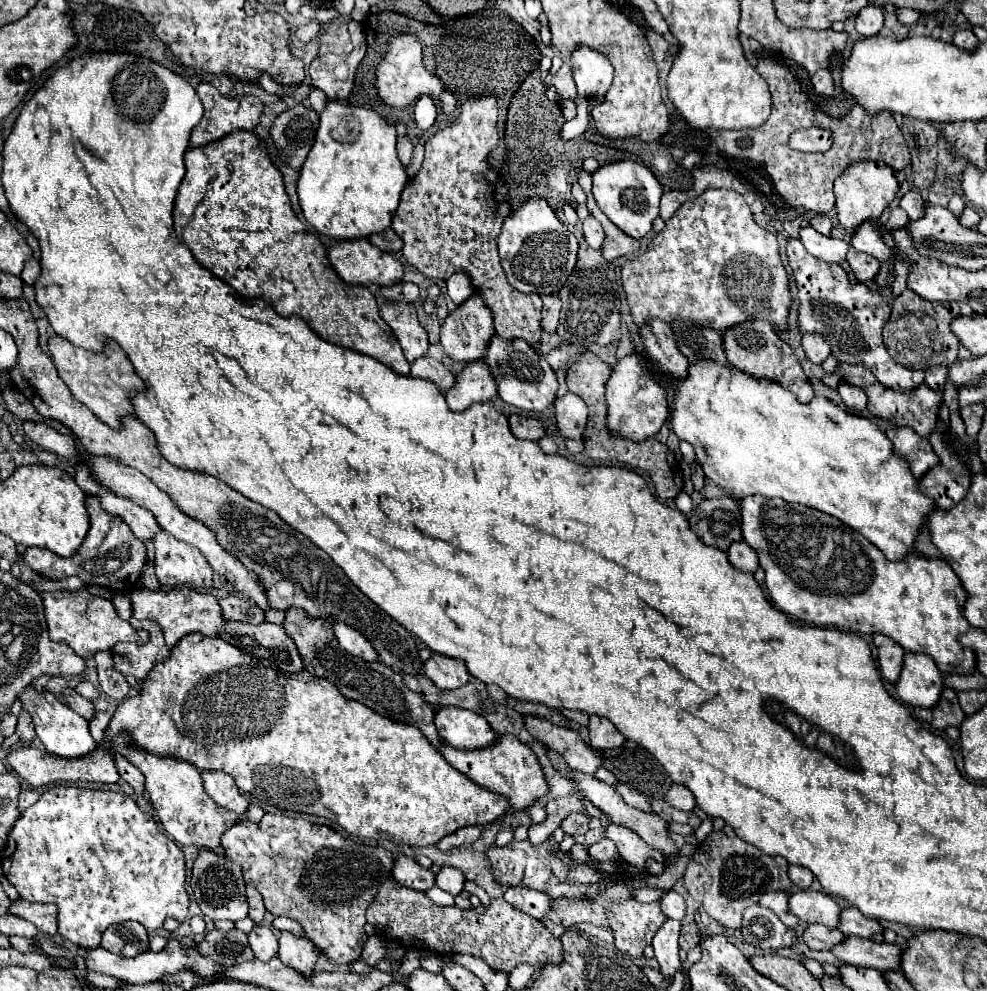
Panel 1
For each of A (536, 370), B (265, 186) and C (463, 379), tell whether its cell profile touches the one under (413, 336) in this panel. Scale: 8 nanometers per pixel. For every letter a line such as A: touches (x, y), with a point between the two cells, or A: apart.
A: apart
B: touches (398, 341)
C: apart

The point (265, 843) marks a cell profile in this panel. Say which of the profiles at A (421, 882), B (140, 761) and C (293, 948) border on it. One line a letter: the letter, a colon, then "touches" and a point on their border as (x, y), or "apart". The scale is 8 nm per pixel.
A: touches (392, 867)
B: touches (226, 830)
C: touches (313, 943)

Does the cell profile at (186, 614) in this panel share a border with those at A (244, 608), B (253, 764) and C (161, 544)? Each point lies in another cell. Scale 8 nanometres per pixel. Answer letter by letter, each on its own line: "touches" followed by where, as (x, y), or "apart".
A: touches (221, 612)
B: touches (194, 633)
C: touches (186, 586)

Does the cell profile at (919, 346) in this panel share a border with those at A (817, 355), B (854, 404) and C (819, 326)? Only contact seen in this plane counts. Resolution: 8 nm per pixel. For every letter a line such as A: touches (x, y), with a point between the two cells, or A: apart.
A: apart
B: apart
C: touches (888, 351)

